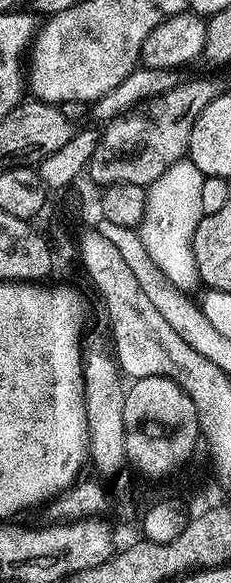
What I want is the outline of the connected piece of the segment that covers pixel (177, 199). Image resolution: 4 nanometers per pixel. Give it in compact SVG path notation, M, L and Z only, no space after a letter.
M183 160L172 164L172 168L157 178L146 192L146 216L140 227L142 243L144 248L148 248L148 256L156 260L156 268L160 268L160 272L164 272L169 282L179 290L187 291L193 282L199 281L192 244L204 214L202 185L204 175L200 168L196 168L196 164L189 160Z

